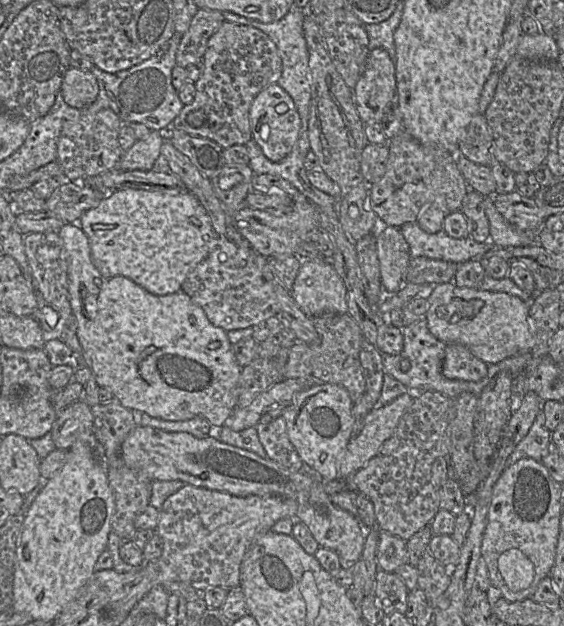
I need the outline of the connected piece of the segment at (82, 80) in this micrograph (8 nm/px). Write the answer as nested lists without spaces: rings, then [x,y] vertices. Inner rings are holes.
[[[74,67],[66,71],[60,88],[65,102],[74,108],[84,108],[92,104],[98,91],[98,81],[91,70]]]

